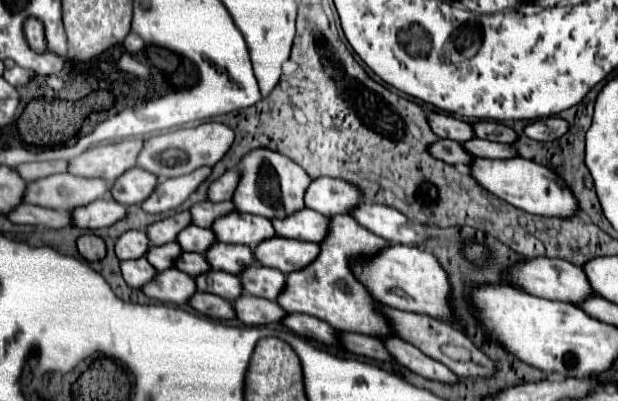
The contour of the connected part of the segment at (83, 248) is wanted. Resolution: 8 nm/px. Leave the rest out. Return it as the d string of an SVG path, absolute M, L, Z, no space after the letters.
M82 235L78 239L78 251L86 261L100 261L106 257L106 245L98 235Z

